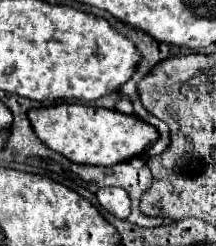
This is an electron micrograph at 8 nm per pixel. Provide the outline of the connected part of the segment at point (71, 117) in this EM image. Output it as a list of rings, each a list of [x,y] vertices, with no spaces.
[[[56,104],[50,108],[36,108],[28,112],[28,120],[36,136],[50,150],[66,156],[76,164],[114,166],[118,162],[130,160],[132,156],[138,156],[148,144],[158,138],[156,128],[136,116],[126,116],[116,110],[84,104]]]

